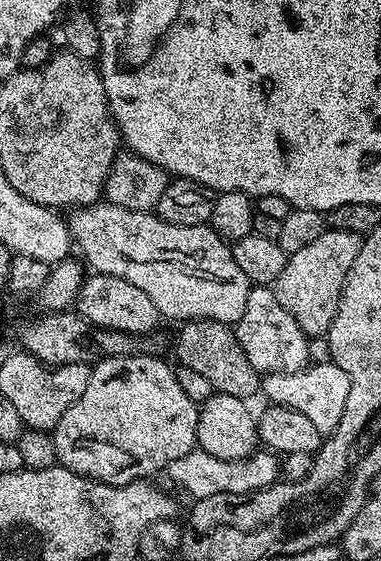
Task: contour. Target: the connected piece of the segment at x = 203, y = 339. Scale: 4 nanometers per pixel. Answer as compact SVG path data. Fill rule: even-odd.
M196 318L182 323L178 328L180 330L175 338L175 354L179 357L179 366L193 368L193 372L205 376L212 391L220 394L251 400L254 394L260 393L261 375L253 368L253 364L249 364L249 356L245 356L234 329L228 323Z

